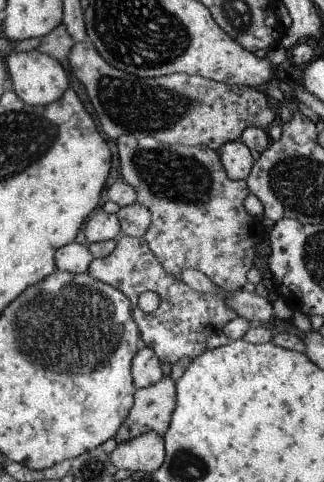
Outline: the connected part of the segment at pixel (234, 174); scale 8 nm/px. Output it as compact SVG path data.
M241 140L226 143L219 157L228 178L234 181L245 181L254 165L250 149Z

